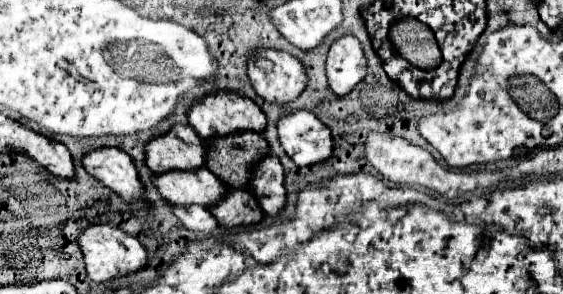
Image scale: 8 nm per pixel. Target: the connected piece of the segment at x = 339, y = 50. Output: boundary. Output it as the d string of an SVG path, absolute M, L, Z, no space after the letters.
M338 38L326 58L326 76L330 88L338 96L346 96L366 76L366 56L358 38Z

